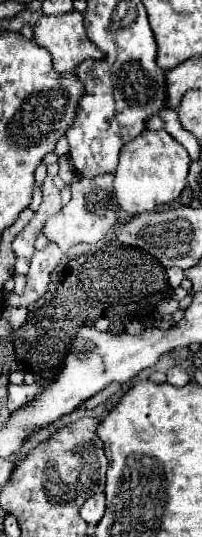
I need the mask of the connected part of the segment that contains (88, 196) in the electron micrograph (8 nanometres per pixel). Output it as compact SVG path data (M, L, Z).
M108 173L108 175L98 175L98 177L92 177L92 179L86 179L86 177L78 177L72 181L70 189L72 189L72 199L68 205L64 205L60 209L60 213L52 215L42 233L52 241L56 243L64 253L78 245L78 243L98 243L102 239L108 237L108 233L120 223L118 219L118 203L116 203L116 195L114 195L114 175Z

